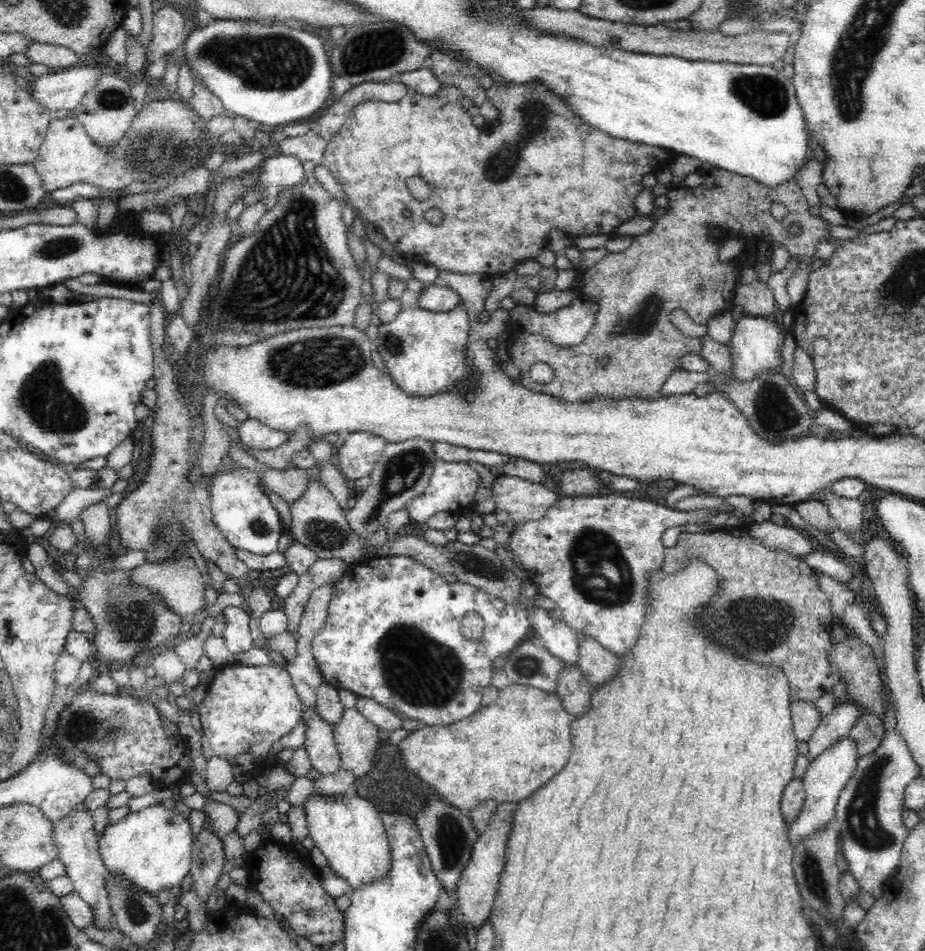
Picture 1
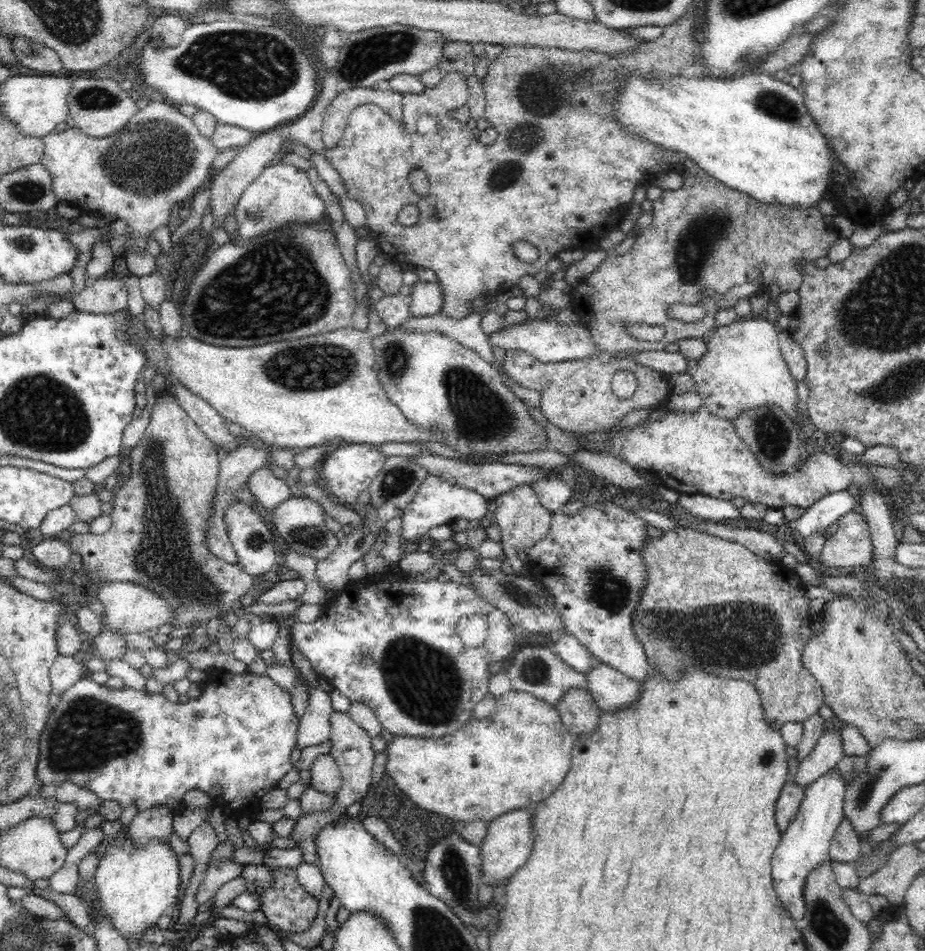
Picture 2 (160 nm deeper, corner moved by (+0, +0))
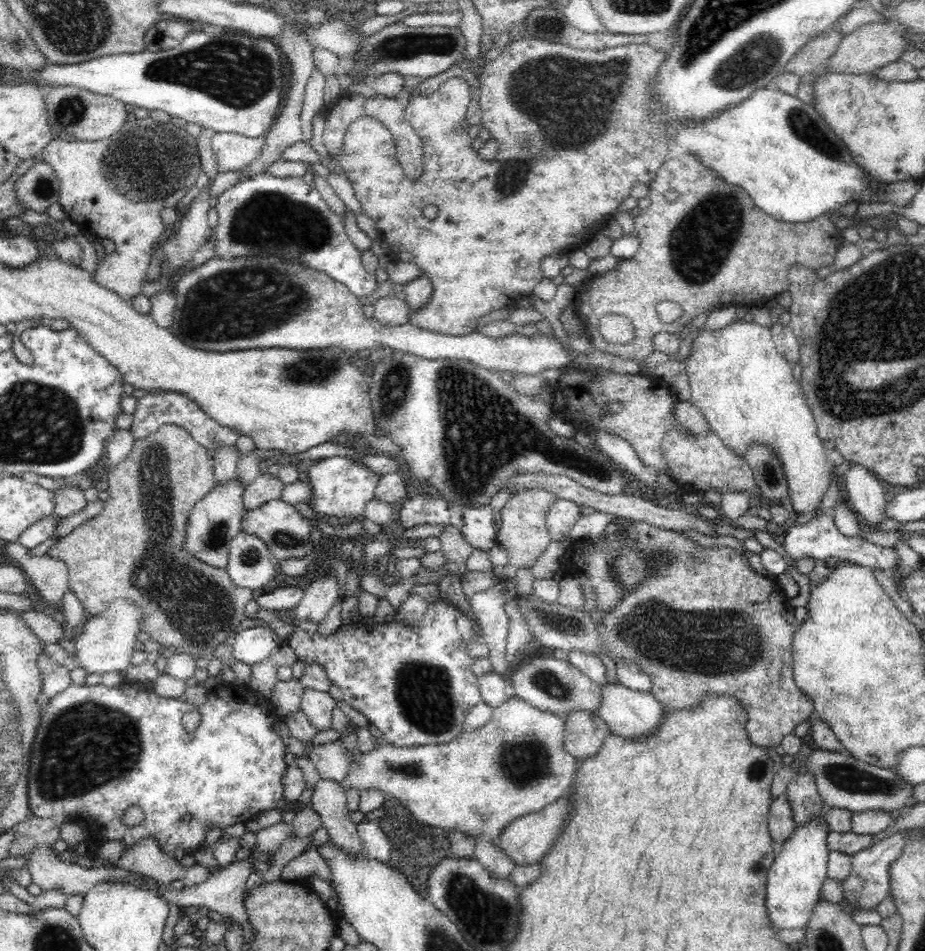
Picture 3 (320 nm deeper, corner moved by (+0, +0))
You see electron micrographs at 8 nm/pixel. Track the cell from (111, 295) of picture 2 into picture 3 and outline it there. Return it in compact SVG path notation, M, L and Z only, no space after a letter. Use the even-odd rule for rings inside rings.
M130 113L129 119L122 125L122 128L109 137L97 141L79 141L78 139L65 141L61 137L56 137L55 139L53 138L50 144L47 144L46 148L42 151L42 159L54 169L56 176L59 178L61 186L59 203L62 205L66 217L74 222L74 224L77 224L81 232L88 232L88 234L92 234L92 236L96 237L97 240L110 239L115 244L114 254L106 257L104 264L93 273L94 281L110 289L110 291L116 292L118 296L128 302L130 302L134 296L141 295L141 287L145 282L146 274L148 274L148 268L150 268L152 250L163 240L162 234L165 230L165 225L162 223L162 219L160 219L160 211L164 210L164 208L174 208L176 202L178 202L180 198L184 198L184 194L194 186L195 180L198 178L200 162L196 144L197 139L189 135L184 127L177 128L172 123L164 124L162 120L152 118L148 120L135 119L132 113Z

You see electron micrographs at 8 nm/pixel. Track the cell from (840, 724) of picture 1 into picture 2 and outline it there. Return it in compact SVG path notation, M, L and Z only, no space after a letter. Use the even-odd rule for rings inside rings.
M828 730L818 739L812 754L808 754L799 764L795 784L805 791L810 784L818 782L826 772L833 770L844 756L840 733Z

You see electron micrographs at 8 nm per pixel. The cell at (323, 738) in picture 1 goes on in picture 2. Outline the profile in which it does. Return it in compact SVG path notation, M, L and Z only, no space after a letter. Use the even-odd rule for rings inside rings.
M331 755L316 758L310 771L312 774L310 786L325 796L331 796L333 805L337 804L343 779L334 758Z

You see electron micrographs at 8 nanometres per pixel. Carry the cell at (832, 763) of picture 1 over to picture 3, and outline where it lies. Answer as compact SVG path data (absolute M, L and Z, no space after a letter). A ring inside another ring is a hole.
M823 818L796 828L791 837L779 846L769 868L765 887L764 906L774 931L804 929L814 905L819 900L821 888L828 875L828 847L826 847L827 823Z

